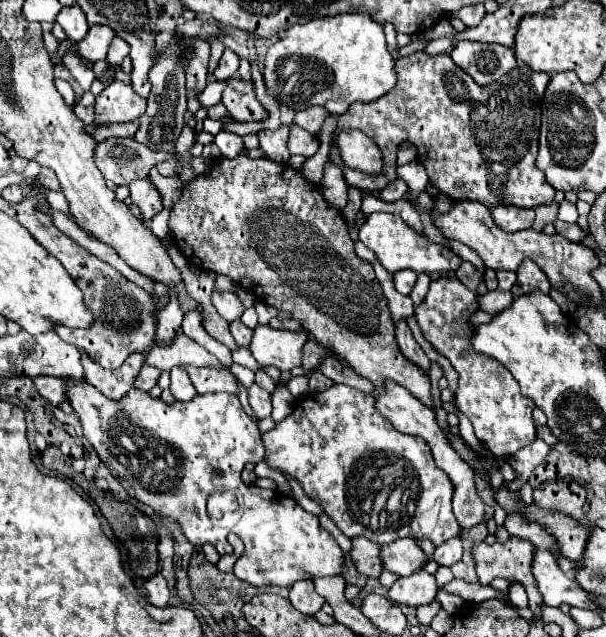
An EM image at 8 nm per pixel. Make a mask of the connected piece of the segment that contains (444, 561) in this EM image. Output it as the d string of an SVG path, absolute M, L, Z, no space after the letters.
M460 537L444 541L434 551L434 561L440 567L452 567L456 561L460 561L460 557L462 557L462 541L460 541Z

